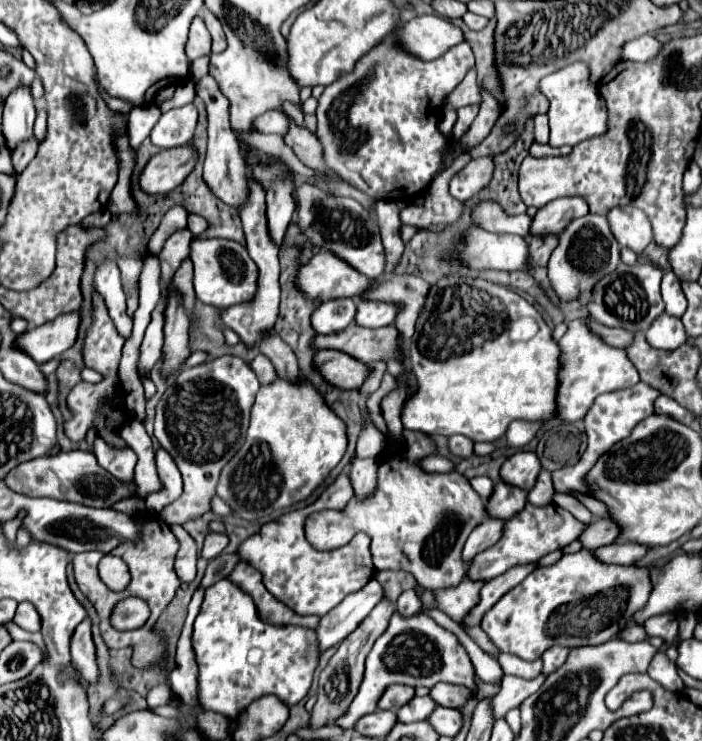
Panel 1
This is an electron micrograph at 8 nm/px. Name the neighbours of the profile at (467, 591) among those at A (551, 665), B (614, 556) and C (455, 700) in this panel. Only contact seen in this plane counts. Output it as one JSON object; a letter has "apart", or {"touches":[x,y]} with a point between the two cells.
{"A":"apart","B":"apart","C":"apart"}

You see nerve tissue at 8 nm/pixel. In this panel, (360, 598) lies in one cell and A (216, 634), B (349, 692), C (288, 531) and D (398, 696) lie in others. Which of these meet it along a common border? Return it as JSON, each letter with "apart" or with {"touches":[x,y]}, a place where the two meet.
{"A":{"touches":[315,641]},"B":{"touches":[363,618]},"C":{"touches":[346,597]},"D":"apart"}

